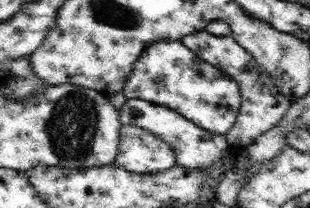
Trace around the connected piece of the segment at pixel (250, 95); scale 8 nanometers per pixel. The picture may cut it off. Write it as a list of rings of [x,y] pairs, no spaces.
[[[202,30],[181,38],[181,41],[207,64],[222,69],[239,84],[241,105],[235,123],[227,134],[230,147],[247,147],[285,117],[293,101],[278,90],[275,80],[266,72],[266,69],[256,62],[253,54],[237,43],[232,34],[216,36]]]

